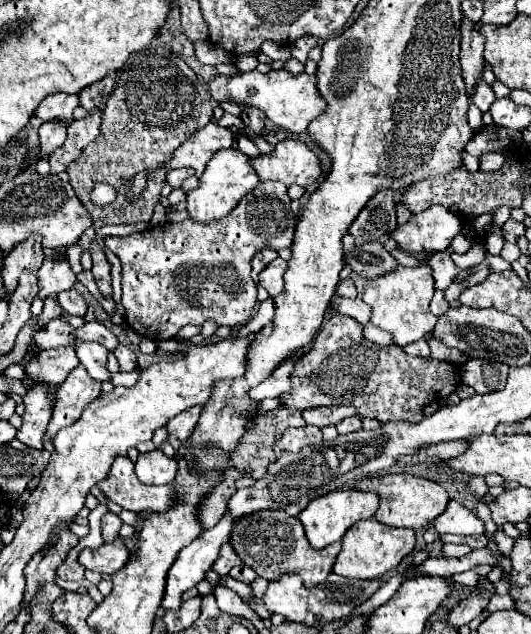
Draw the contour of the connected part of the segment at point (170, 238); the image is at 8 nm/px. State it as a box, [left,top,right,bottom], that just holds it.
[107,182,295,342]

